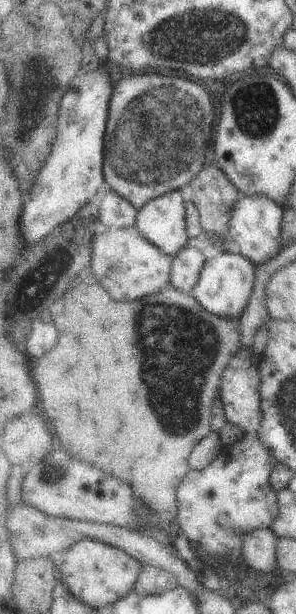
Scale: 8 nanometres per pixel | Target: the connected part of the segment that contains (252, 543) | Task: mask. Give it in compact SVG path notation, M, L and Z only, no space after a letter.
M259 529L248 534L244 551L255 572L279 572L278 548L280 536L275 529Z

